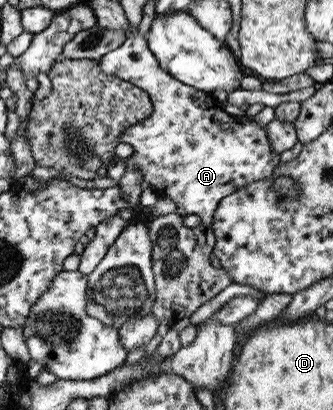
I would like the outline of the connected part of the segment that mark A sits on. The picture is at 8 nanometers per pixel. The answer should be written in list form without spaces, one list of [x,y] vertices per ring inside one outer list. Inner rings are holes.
[[[139,35],[126,38],[116,50],[107,52],[98,62],[104,73],[119,77],[120,80],[134,84],[151,94],[152,105],[155,106],[152,115],[142,123],[128,127],[124,136],[120,136],[120,143],[128,144],[134,150],[131,157],[122,161],[126,163],[127,168],[140,169],[144,175],[143,179],[151,184],[150,187],[159,198],[168,197],[176,202],[179,216],[196,215],[200,217],[202,224],[210,225],[224,198],[238,191],[246,183],[270,177],[278,166],[280,154],[272,151],[272,142],[266,126],[254,124],[254,117],[247,115],[230,116],[222,106],[218,106],[216,98],[212,98],[212,92],[200,91],[176,80],[159,64],[159,59],[151,51],[146,37]]]

